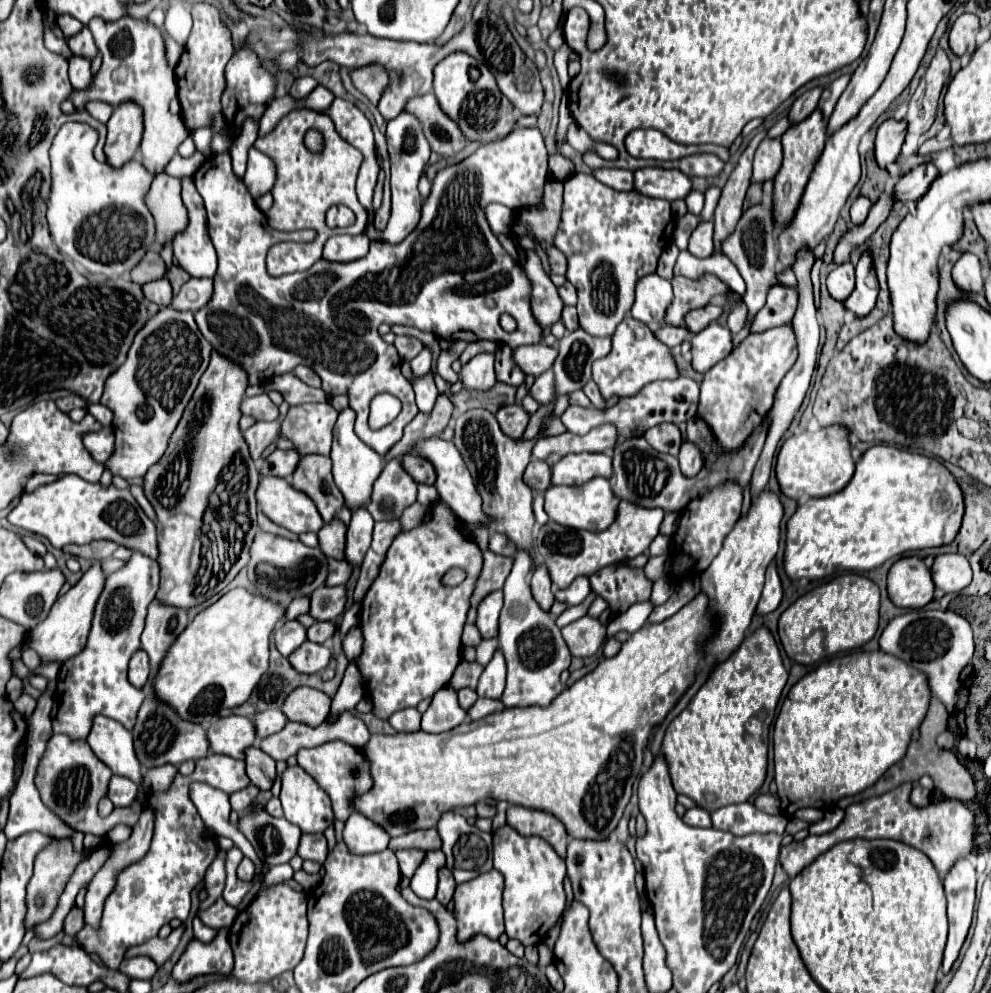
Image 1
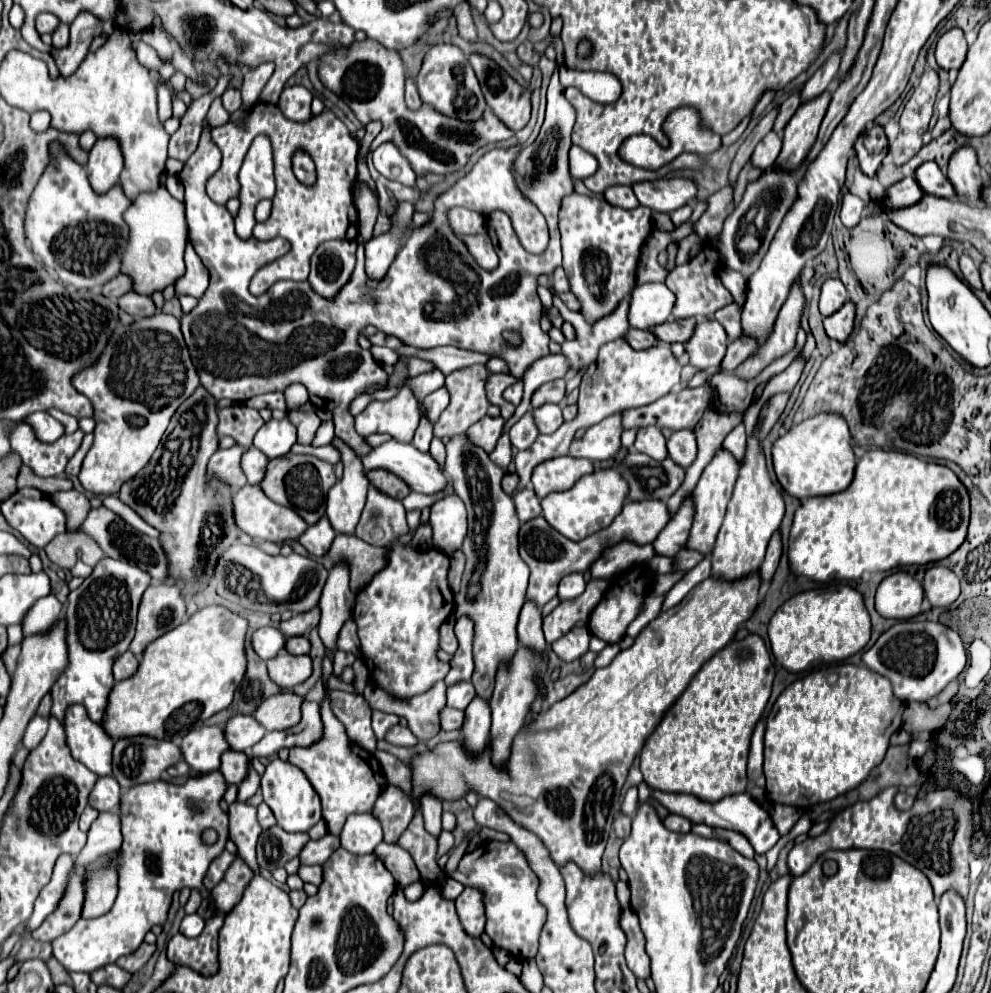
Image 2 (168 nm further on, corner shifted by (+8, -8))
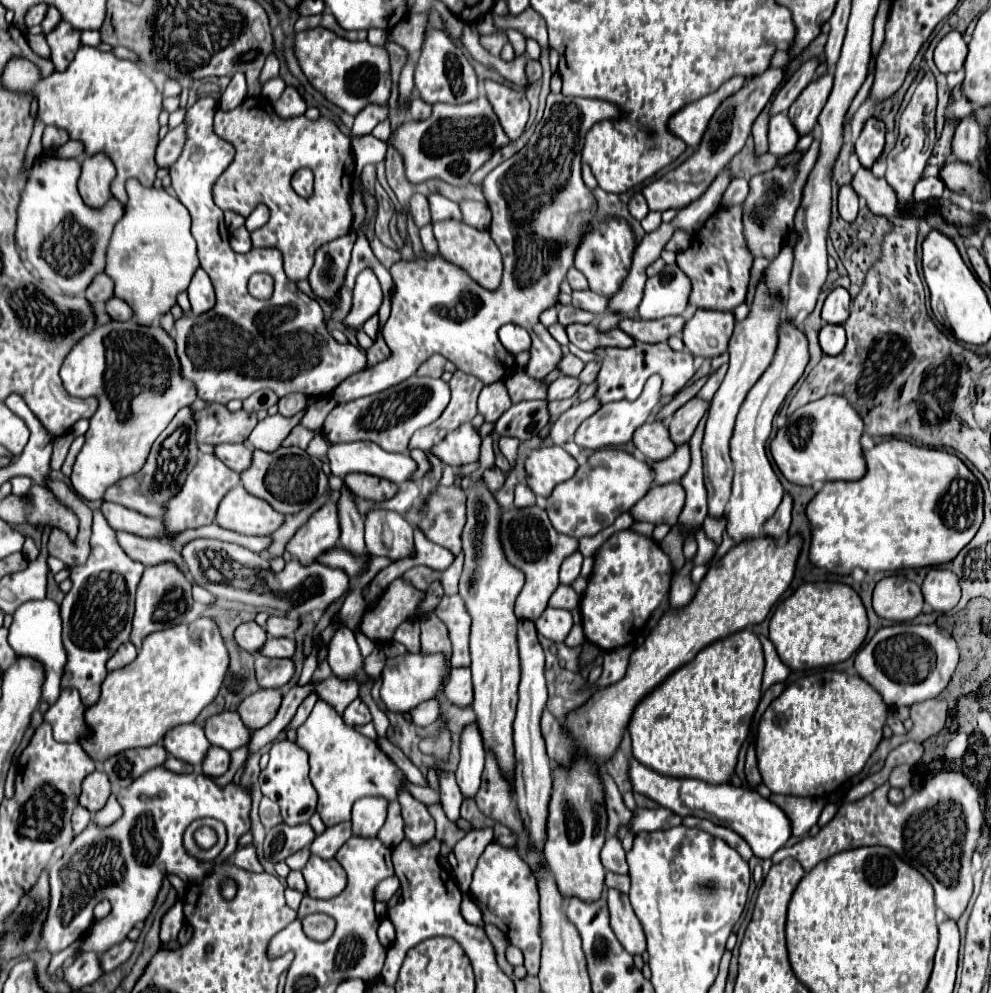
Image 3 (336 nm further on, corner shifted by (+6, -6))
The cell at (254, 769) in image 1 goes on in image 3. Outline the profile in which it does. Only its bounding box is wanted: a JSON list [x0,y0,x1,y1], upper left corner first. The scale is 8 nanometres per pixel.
[202,746,230,776]

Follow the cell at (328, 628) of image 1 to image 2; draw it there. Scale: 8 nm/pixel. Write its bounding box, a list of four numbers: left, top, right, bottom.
[284,636,310,656]

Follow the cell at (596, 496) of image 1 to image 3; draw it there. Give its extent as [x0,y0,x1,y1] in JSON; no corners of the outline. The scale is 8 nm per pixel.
[546,450,652,538]

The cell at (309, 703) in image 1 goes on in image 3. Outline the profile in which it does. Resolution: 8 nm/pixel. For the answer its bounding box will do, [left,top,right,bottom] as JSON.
[238,690,282,730]

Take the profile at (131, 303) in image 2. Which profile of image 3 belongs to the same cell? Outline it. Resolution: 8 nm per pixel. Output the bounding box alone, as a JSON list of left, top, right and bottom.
[106,296,134,320]

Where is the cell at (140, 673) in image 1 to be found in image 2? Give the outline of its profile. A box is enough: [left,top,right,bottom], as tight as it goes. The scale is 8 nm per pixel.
[114,650,138,682]

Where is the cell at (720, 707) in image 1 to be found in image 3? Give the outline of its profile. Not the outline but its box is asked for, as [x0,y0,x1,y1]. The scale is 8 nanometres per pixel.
[628,630,762,784]

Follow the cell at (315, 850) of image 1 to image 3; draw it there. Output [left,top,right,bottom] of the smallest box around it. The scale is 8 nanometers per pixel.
[310,822,352,860]

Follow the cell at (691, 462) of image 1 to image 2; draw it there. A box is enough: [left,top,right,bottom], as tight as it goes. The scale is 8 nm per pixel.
[666,430,696,468]

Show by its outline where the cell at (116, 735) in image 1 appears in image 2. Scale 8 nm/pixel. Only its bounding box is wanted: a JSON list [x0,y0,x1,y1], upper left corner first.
[64,704,114,776]

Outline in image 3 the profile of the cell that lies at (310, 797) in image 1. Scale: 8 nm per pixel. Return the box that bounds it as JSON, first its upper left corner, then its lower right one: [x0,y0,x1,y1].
[260,740,316,826]

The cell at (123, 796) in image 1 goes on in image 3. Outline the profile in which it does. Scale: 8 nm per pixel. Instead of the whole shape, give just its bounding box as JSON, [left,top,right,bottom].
[80,770,112,812]

